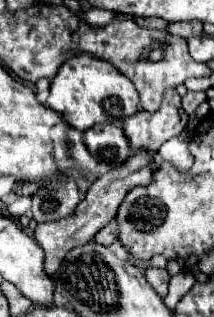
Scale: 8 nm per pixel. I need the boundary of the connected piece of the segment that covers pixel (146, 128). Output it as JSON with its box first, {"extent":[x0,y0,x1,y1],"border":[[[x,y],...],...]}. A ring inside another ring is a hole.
{"extent":[124,90,188,156],"border":[[[166,90],[156,112],[140,110],[124,120],[124,134],[132,150],[146,150],[150,156],[156,156],[158,148],[172,136],[182,134],[186,124],[188,114],[180,106],[178,92]]]}

